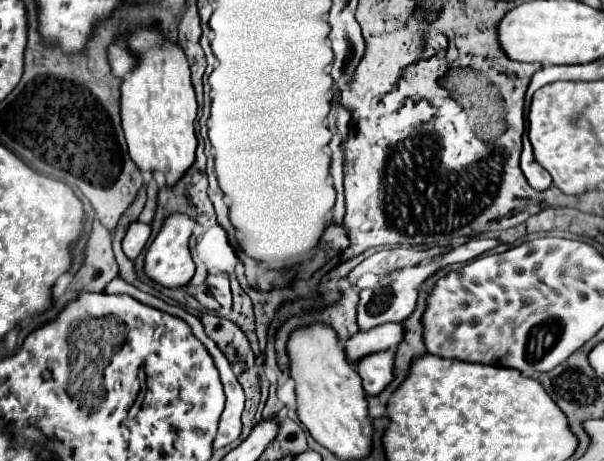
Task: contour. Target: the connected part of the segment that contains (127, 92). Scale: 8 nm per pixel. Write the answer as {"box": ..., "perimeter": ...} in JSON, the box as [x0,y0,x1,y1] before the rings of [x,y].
{"box":[122,29,196,185],"perimeter":[[[140,29],[130,35],[128,47],[138,53],[138,65],[122,81],[122,129],[128,155],[140,171],[164,173],[166,185],[176,185],[196,161],[196,97],[190,83],[190,67],[178,45],[172,45],[156,29]]]}

